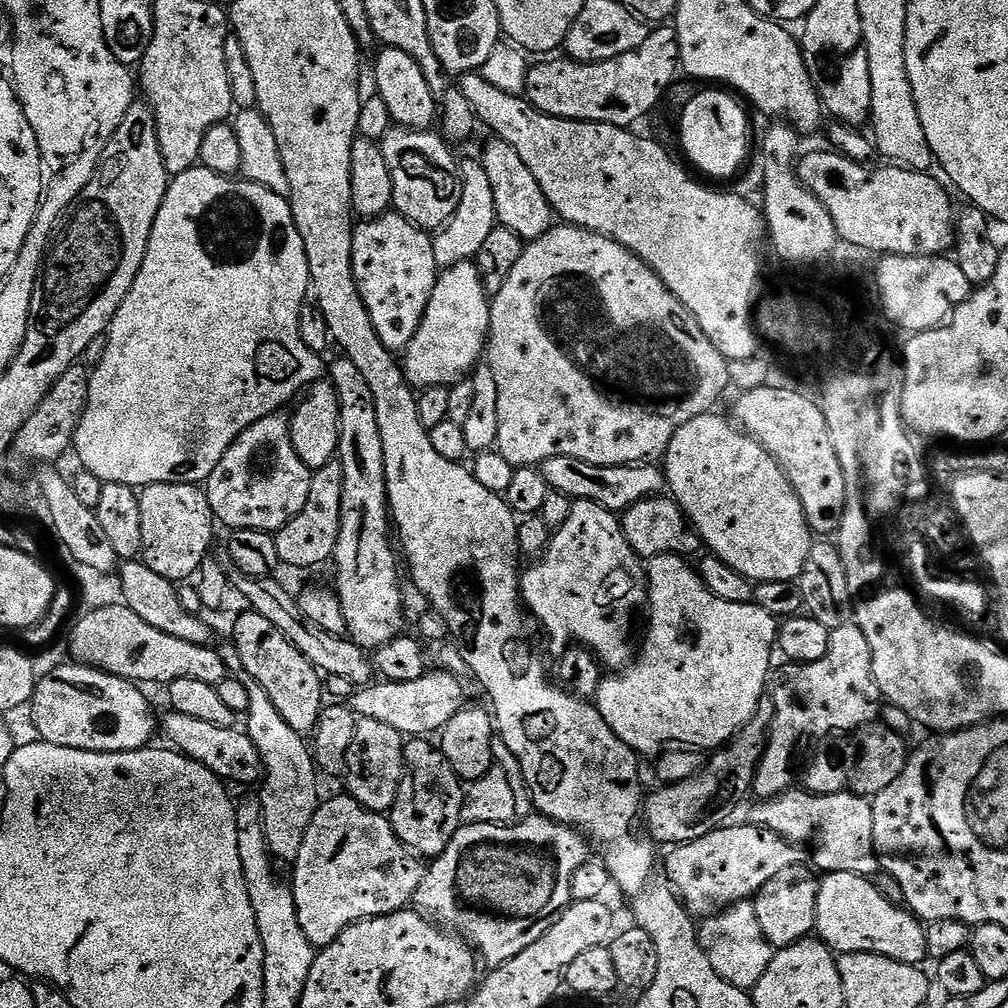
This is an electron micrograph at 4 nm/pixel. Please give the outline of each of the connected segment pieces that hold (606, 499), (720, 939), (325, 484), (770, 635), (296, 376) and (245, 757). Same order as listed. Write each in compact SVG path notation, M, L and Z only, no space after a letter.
M559 456L546 458L538 467L551 491L566 494L573 502L589 500L617 514L622 514L630 506L634 506L634 502L642 502L648 496L661 495L666 488L663 471L652 462L594 466L590 462L582 462L582 458Z
M752 902L733 904L725 912L707 917L699 925L698 939L718 978L730 982L730 986L738 986L745 990L756 987L762 974L766 974L766 966L770 966L774 955L771 942L762 934L762 926L758 926L756 906Z
M339 459L315 469L310 478L310 494L306 494L306 506L286 526L274 534L281 565L292 568L316 568L333 559L338 546L340 523L342 522L342 486L344 475Z
M655 556L653 560L647 561L648 594L646 604L652 607L652 613L648 616L648 633L644 636L644 645L641 648L639 645L638 655L627 668L613 671L601 679L600 688L594 697L595 708L600 711L602 718L606 718L606 722L614 730L614 734L618 734L618 738L622 738L622 742L626 742L626 746L630 746L640 758L644 758L644 756L655 758L669 746L687 746L693 750L705 750L704 748L715 750L724 747L748 725L750 718L754 718L760 700L765 696L766 689L769 687L768 671L772 668L772 652L774 656L774 649L778 644L777 617L766 614L766 610L762 610L762 606L758 606L754 602L743 604L742 602L726 602L724 599L718 598L718 594L711 592L702 582L699 571L693 565L691 568L688 564L691 563L682 556Z
M199 166L175 177L168 185L158 218L154 218L154 230L150 234L142 270L138 270L138 278L134 278L130 294L126 294L106 333L106 354L88 378L88 404L80 416L74 437L74 447L83 471L94 474L105 484L129 484L137 490L145 488L147 484L203 485L208 481L218 462L222 462L226 450L230 450L232 443L246 429L254 426L254 422L279 413L283 404L291 405L301 393L325 379L325 357L310 350L310 346L302 342L302 334L298 330L300 315L306 307L307 300L304 299L310 296L311 283L306 246L302 246L302 234L298 234L292 205L284 196L274 194L274 190L266 190L266 186L258 186L243 178L219 176Z
M171 710L165 713L164 720L162 716L162 732L168 735L167 743L175 751L182 752L191 760L206 766L229 785L255 785L261 779L264 771L263 760L246 731L239 727L213 726L210 722L202 722L199 718L189 718L187 714L178 714Z

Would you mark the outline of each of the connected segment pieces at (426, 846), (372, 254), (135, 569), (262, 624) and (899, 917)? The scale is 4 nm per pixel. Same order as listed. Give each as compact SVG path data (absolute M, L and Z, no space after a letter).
M412 738L404 746L404 777L398 786L398 794L394 798L390 809L392 830L411 852L421 858L435 858L441 856L454 834L462 827L461 808L464 805L465 793L460 792L462 781L454 774L450 762L435 743L428 738Z
M395 210L355 225L352 234L354 282L358 282L358 294L362 294L362 302L366 302L378 338L382 338L393 354L403 353L408 347L426 314L438 275L432 242L433 237L425 229Z
M137 558L121 563L118 568L120 576L120 592L122 603L142 622L154 626L154 630L162 630L162 634L170 634L174 638L182 638L182 642L194 642L194 646L209 646L212 641L212 628L204 621L203 615L195 616L186 610L182 610L180 593L177 585L171 580L162 578L162 574L154 574L150 566L146 566L143 559Z
M244 610L232 628L232 636L231 639L241 656L242 666L253 675L258 685L266 690L282 718L296 732L315 733L322 707L321 673L316 671L313 664L306 662L306 658L302 658L302 654L282 634L282 630L278 630L278 626L273 626L267 618L262 618L262 614Z
M829 872L819 877L814 932L832 949L833 953L865 952L875 956L885 956L899 964L920 966L928 960L924 929L925 925L917 920L911 912L897 904L886 902L886 898L882 898L882 894L876 889L875 883L869 877L855 876L849 872Z

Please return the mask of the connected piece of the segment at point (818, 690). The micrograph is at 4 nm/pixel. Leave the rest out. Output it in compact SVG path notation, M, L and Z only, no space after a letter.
M849 622L831 629L830 646L818 662L809 664L789 663L788 668L780 672L780 681L771 689L770 695L774 702L774 718L772 719L772 729L768 732L768 745L764 748L764 753L760 759L760 764L756 767L756 773L750 780L750 788L753 788L759 799L769 800L772 796L780 796L783 792L789 791L792 784L797 783L798 768L796 763L809 755L808 747L816 744L819 740L824 740L827 736L832 736L835 732L855 733L861 728L867 728L873 723L872 720L881 715L882 697L876 679L872 673L872 659L870 658L870 644L866 642L866 636L854 622Z

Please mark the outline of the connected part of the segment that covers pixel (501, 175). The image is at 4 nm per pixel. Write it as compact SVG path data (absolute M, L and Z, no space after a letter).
M492 138L492 141L484 148L484 153L478 156L480 164L485 168L487 181L494 194L494 210L499 227L514 230L525 242L537 240L542 234L546 234L554 226L554 213L546 194L542 194L542 186L538 186L538 178L530 174L530 169L526 167L526 162L518 155L518 150L510 146L506 141L499 138Z

